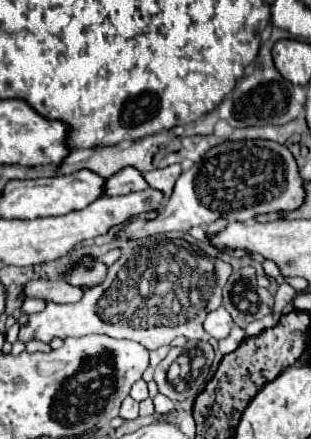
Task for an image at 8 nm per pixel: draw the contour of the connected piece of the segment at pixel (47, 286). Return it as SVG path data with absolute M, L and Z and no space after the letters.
M58 278L54 282L50 280L32 280L24 288L24 296L42 298L46 302L78 302L84 294L84 288L76 288L68 284L64 278Z

